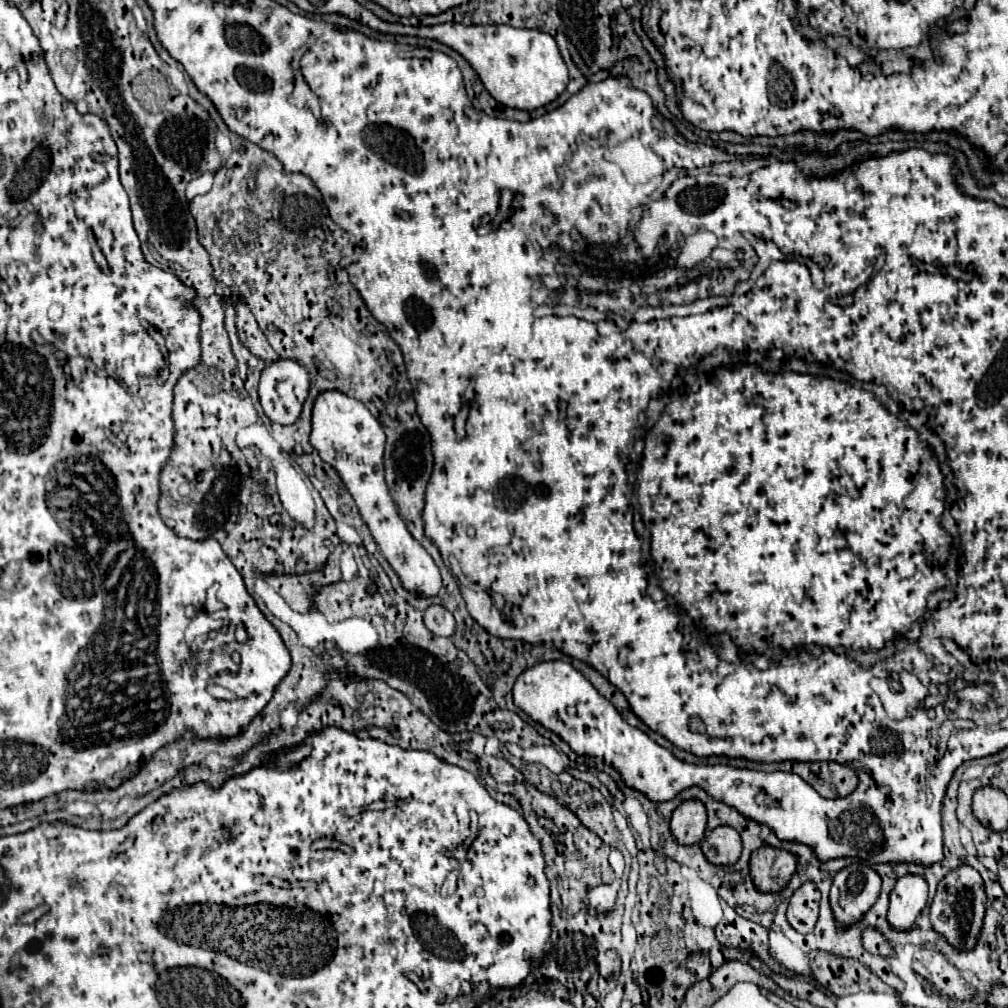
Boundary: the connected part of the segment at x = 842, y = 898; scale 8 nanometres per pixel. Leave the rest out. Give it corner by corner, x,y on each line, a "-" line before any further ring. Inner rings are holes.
852,862
834,876
830,906
840,930
854,926
874,906
880,894
880,876
866,864

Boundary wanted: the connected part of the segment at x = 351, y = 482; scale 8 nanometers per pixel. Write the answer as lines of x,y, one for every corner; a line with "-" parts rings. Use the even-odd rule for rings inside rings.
338,390
322,392
312,410
312,434
310,442
318,450
320,458
332,464
348,492
352,494
362,520
368,524
380,552
386,556
388,564
400,576
402,586
420,598
436,596
442,588
442,578
438,566
432,556
408,534
404,520
398,514
394,500
388,494
388,486
384,482
384,430
380,422
370,414
370,410
356,398
350,398

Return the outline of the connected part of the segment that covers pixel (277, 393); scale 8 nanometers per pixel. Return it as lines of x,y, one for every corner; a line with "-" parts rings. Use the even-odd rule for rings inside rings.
276,360
260,374
260,404
264,414
278,424
292,424
308,398
310,374
296,360

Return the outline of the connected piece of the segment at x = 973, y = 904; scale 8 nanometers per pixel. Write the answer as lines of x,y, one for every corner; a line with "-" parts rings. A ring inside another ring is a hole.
960,866
940,880
934,904
930,906
930,924
938,934
946,938
946,942
952,948
968,952
974,950
980,938
984,912
986,912
986,892
978,870
974,870
972,866

